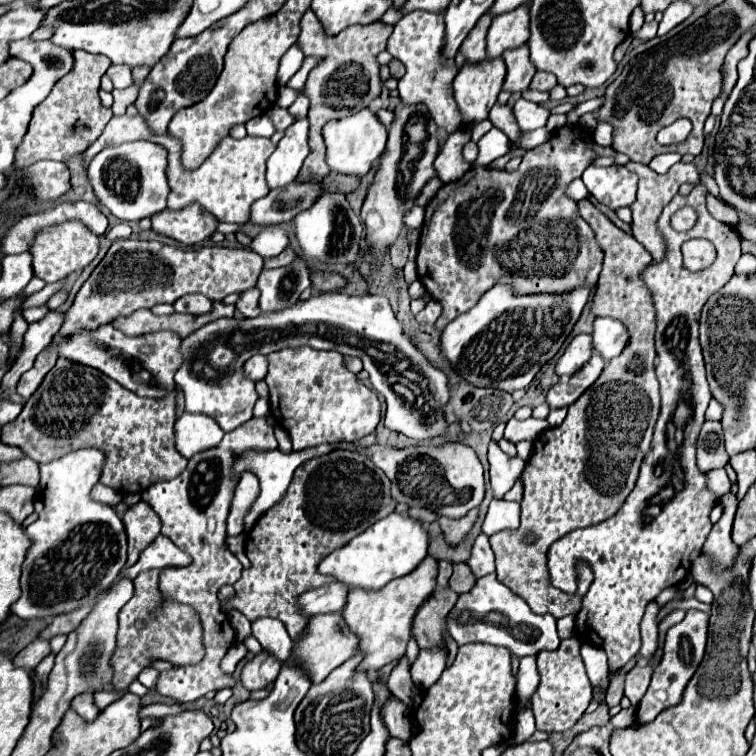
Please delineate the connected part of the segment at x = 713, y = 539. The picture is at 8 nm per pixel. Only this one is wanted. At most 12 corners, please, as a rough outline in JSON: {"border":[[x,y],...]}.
{"border":[[736,495],[720,498],[724,511],[712,527],[704,553],[720,567],[732,567],[736,549],[730,539]]}

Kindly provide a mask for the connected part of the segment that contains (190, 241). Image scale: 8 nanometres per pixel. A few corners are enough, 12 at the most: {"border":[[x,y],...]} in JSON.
{"border":[[200,205],[152,215],[152,229],[184,245],[208,239],[218,221]]}

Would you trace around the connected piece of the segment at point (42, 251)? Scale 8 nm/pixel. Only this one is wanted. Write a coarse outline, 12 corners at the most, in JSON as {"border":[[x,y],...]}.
{"border":[[80,221],[44,227],[30,245],[34,277],[56,283],[96,257]]}

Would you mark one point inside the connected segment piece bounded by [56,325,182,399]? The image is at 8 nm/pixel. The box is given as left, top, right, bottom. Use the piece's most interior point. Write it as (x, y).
(108, 350)

